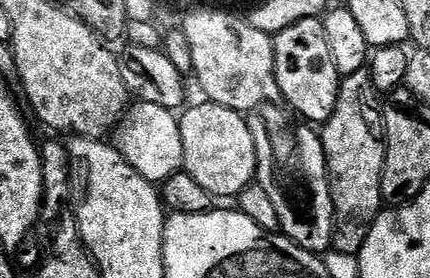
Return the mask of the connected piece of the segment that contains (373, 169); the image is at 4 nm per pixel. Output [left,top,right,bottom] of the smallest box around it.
[319,68,385,257]

